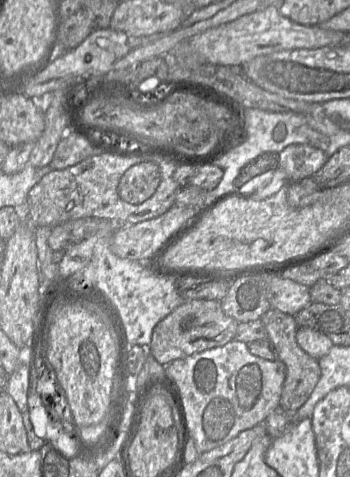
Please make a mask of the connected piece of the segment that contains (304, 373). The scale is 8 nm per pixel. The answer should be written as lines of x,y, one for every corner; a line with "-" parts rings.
270,308
260,319
267,330
267,339
276,349
277,359
281,361
286,368
280,408
287,413
296,412
309,398
320,379
321,370
318,360
314,359
298,345
296,340
298,325
294,316

